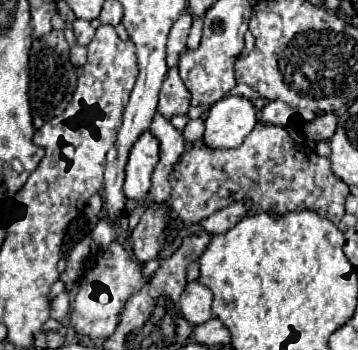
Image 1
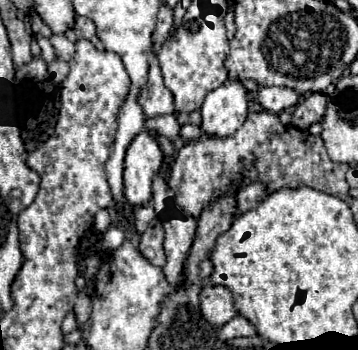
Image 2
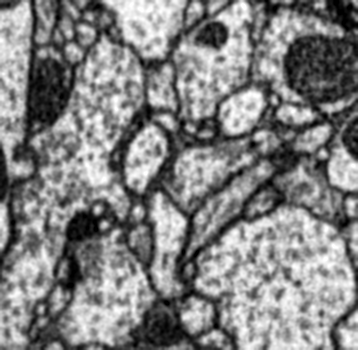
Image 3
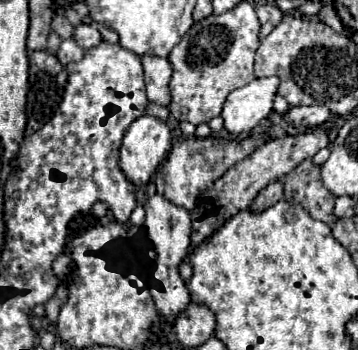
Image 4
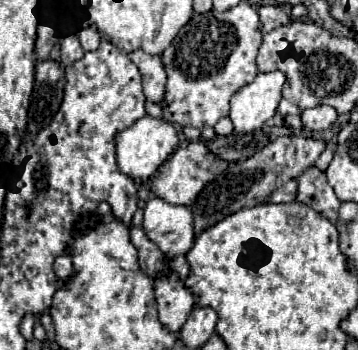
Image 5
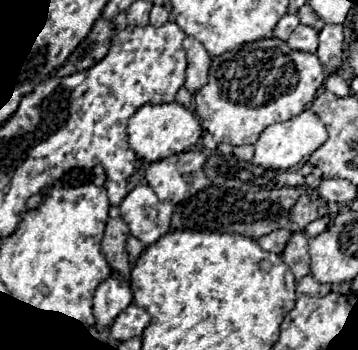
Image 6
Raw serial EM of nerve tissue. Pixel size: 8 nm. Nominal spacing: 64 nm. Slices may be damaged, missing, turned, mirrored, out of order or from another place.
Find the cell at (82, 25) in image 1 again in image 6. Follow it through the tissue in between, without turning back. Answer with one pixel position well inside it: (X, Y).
(159, 14)

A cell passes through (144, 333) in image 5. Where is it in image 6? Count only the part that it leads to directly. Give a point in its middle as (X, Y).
(52, 265)

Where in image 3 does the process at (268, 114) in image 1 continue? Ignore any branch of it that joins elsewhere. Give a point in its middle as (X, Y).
(290, 116)

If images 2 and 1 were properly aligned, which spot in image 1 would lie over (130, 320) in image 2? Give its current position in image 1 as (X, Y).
(108, 311)

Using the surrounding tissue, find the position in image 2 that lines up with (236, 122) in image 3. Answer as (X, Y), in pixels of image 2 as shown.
(227, 114)

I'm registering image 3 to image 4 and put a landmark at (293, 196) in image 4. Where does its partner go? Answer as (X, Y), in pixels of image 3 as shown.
(299, 197)

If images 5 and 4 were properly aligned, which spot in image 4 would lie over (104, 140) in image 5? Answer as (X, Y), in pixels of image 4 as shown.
(103, 135)

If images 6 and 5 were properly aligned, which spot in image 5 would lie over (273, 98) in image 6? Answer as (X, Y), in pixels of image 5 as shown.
(228, 64)

